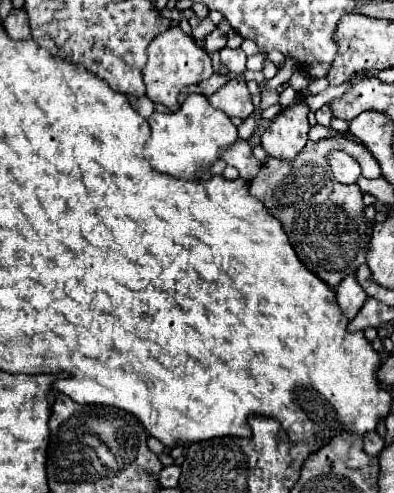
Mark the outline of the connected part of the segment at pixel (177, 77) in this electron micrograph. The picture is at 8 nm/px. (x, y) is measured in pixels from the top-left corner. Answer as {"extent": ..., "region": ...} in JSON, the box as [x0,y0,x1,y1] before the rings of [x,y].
{"extent":[143,26,213,112],"region":[[[179,26],[169,28],[167,32],[153,38],[147,50],[147,64],[143,68],[143,80],[147,86],[147,96],[153,102],[167,106],[171,112],[179,112],[179,94],[183,88],[199,84],[213,74],[211,58],[191,36],[187,36]]]}

